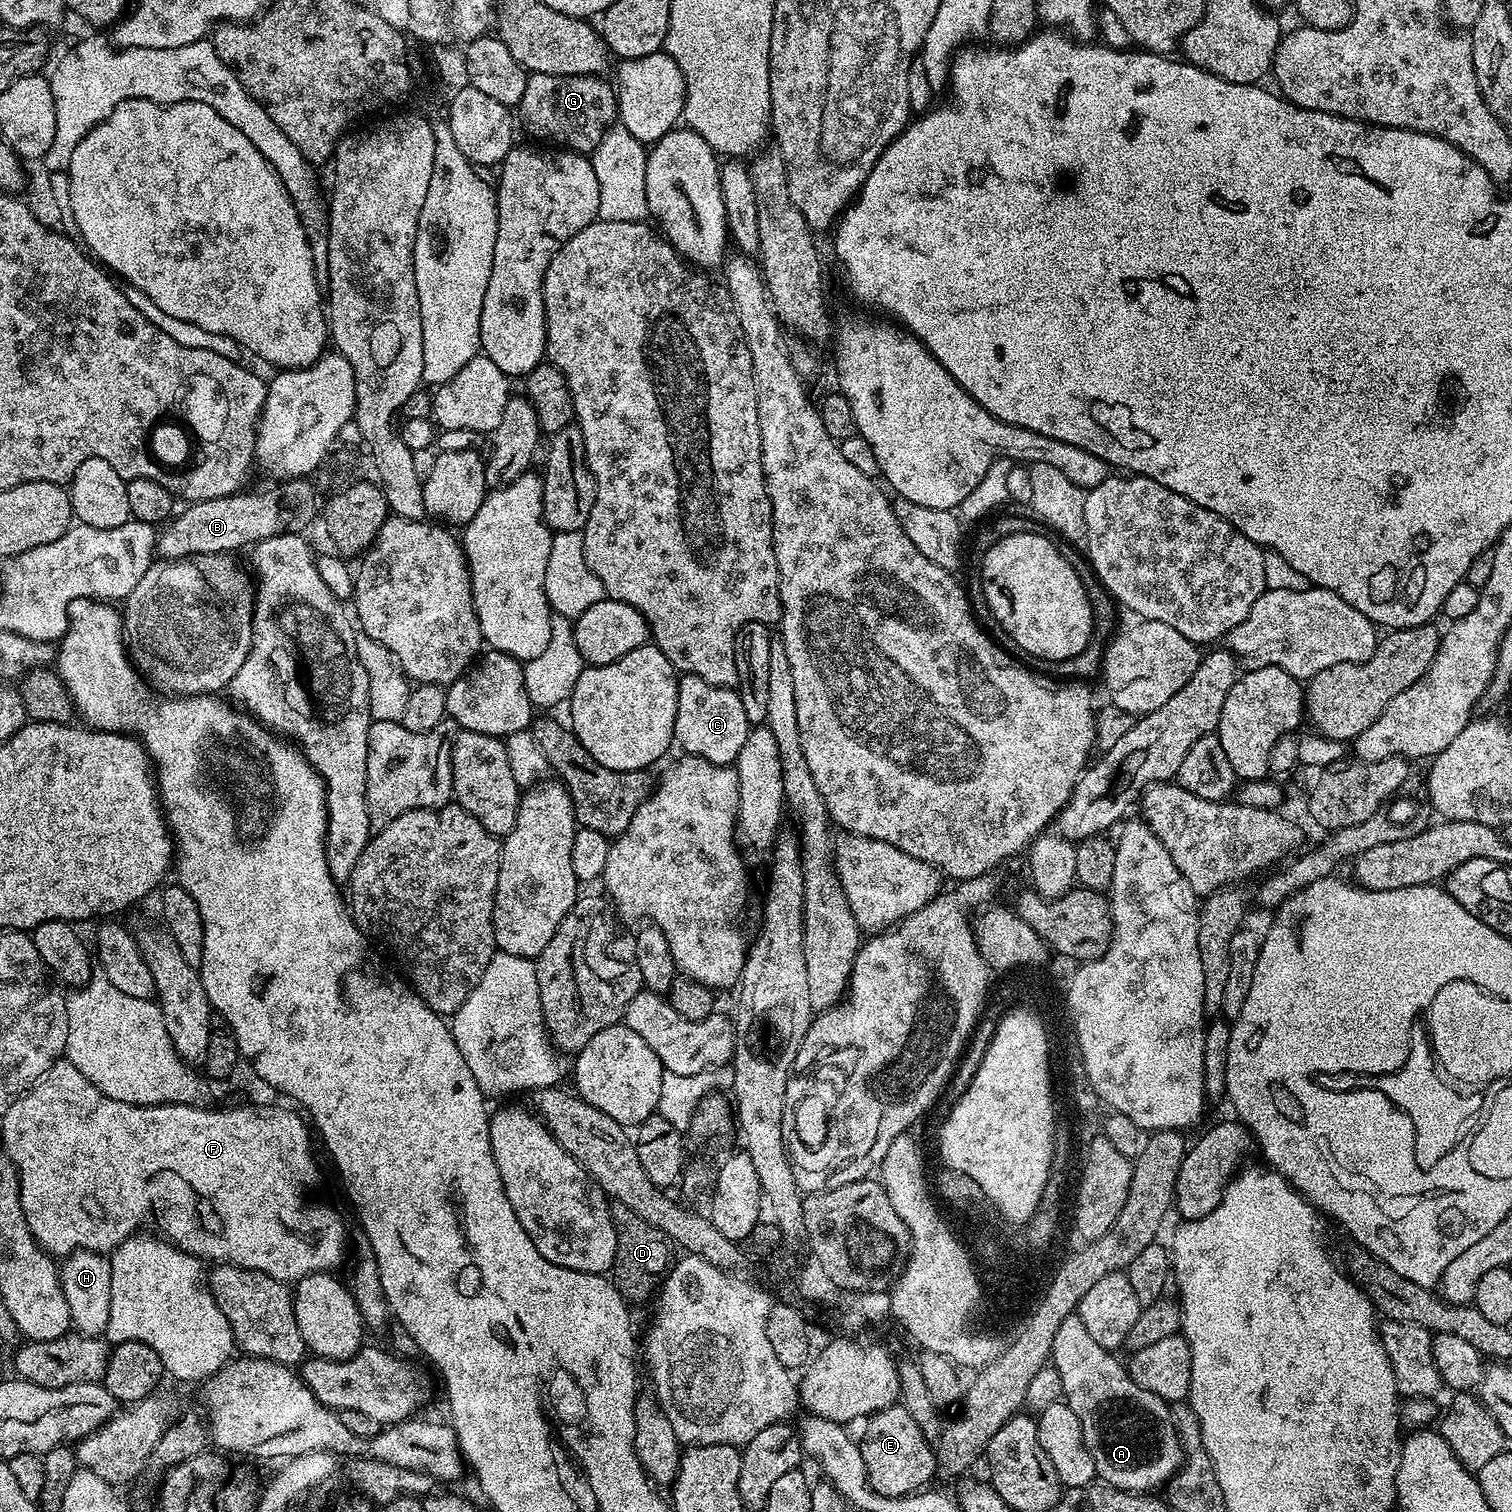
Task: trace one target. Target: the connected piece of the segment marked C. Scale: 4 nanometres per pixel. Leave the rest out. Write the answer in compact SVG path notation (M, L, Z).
M681 675L678 680L678 714L674 718L675 747L681 753L706 758L725 766L735 765L742 746L746 743L750 725L742 698L736 688L714 686L697 676Z

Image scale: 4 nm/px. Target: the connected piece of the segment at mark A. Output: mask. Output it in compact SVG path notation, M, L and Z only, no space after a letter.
M1073 1314L1062 1319L1062 1324L1054 1335L1050 1364L1062 1378L1063 1399L1070 1410L1078 1414L1082 1438L1094 1458L1097 1477L1103 1483L1121 1488L1124 1492L1152 1494L1163 1489L1181 1471L1180 1459L1183 1458L1185 1449L1180 1443L1180 1433L1170 1419L1169 1401L1140 1386L1132 1377L1131 1371L1125 1365L1124 1368L1120 1365L1116 1356L1119 1355L1115 1351L1098 1346L1098 1342L1094 1342L1094 1338L1086 1334L1086 1326L1080 1315Z

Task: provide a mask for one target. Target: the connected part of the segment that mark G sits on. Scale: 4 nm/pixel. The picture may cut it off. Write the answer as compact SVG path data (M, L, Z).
M531 73L526 82L526 94L522 94L518 105L518 120L524 123L524 128L532 136L540 140L549 140L564 150L581 154L590 154L602 142L609 128L617 123L616 89L611 83L599 76L547 76L546 74Z

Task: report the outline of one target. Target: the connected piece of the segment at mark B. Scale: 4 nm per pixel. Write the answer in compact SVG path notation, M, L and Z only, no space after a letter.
M292 482L288 492L276 488L273 492L241 490L233 496L213 500L198 500L187 505L185 512L177 511L159 529L156 537L156 556L161 561L211 557L213 554L232 554L235 548L251 546L283 532L299 533L303 524L317 519L316 500L304 493L303 483Z

